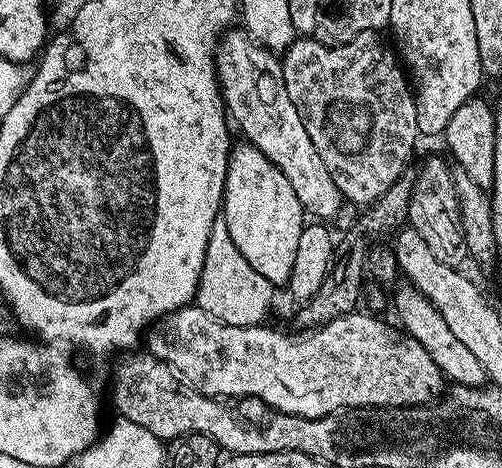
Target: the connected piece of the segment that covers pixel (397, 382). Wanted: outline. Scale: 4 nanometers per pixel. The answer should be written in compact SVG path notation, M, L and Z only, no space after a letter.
M192 303L151 322L145 333L145 345L147 341L146 352L150 356L156 361L163 361L172 373L206 397L255 397L271 409L309 419L357 409L424 407L423 405L429 404L435 396L438 398L444 392L443 372L439 370L437 363L433 363L429 351L425 351L421 343L407 337L399 339L385 322L378 319L378 316L367 311L354 311L307 332L278 333L275 329L266 329L266 324L263 323L225 325L216 317L210 317L198 304Z

